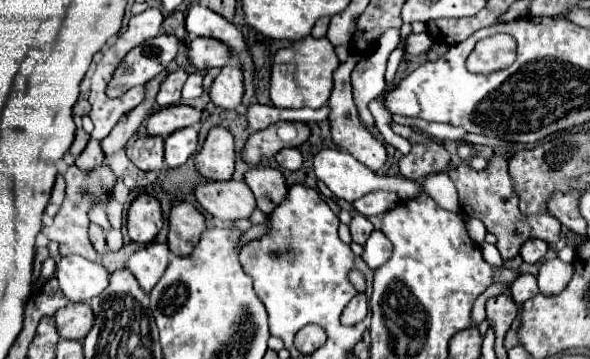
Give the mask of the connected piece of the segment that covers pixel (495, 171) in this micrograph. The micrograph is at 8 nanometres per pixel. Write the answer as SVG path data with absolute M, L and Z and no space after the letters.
M495 155L487 169L475 171L467 165L461 164L457 169L447 171L451 181L459 193L459 205L465 209L463 213L475 219L481 219L489 233L497 237L497 249L503 259L513 259L519 253L519 247L525 239L543 239L545 243L555 243L561 239L561 223L555 217L525 217L521 215L517 203L517 195L511 185L511 177L507 173L507 157Z

